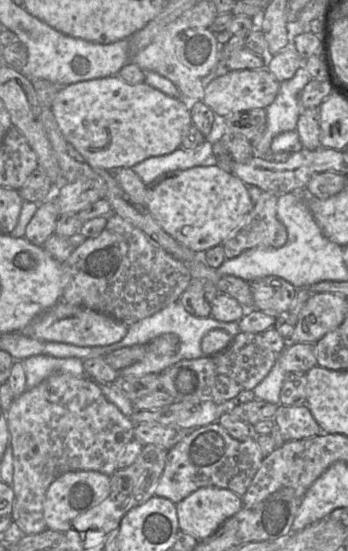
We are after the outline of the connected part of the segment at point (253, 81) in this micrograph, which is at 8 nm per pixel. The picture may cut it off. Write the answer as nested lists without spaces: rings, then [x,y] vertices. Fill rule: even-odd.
[[[267,68],[228,71],[205,86],[202,102],[218,117],[226,117],[252,109],[266,109],[275,101],[280,84]]]

